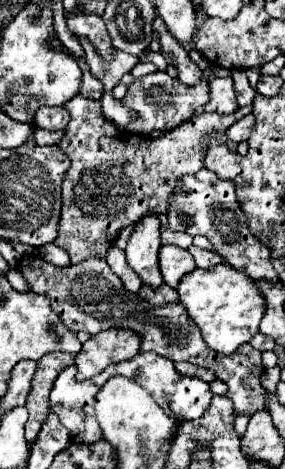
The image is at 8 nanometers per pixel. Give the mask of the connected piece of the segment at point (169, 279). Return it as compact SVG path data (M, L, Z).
M162 246L160 248L160 270L162 270L164 282L170 288L176 290L180 280L194 268L196 268L196 264L188 250L178 248L178 246Z

